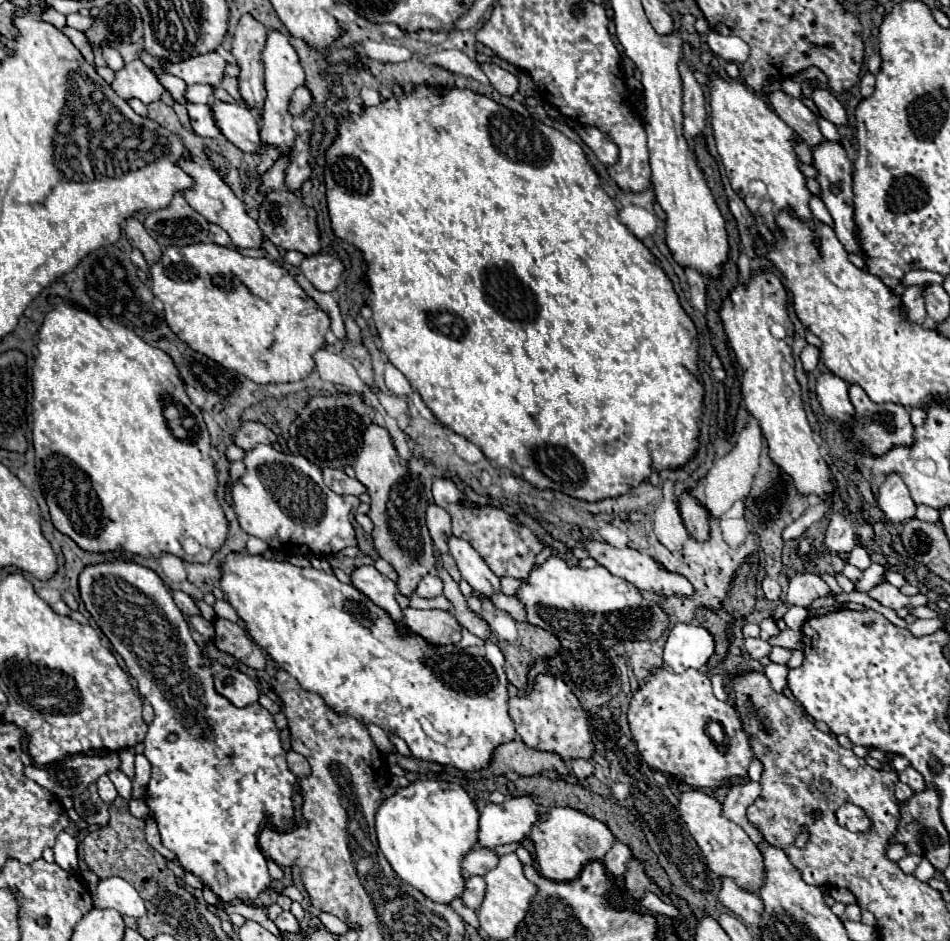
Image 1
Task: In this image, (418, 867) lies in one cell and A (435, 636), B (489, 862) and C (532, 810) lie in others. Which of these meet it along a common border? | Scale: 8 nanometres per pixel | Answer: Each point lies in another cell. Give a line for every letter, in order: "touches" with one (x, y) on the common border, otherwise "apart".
A: apart
B: touches (463, 860)
C: touches (478, 826)

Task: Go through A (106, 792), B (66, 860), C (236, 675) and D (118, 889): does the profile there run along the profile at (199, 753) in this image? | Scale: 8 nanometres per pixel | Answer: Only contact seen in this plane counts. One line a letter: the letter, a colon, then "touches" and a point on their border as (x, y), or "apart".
A: apart
B: apart
C: touches (224, 695)
D: apart

